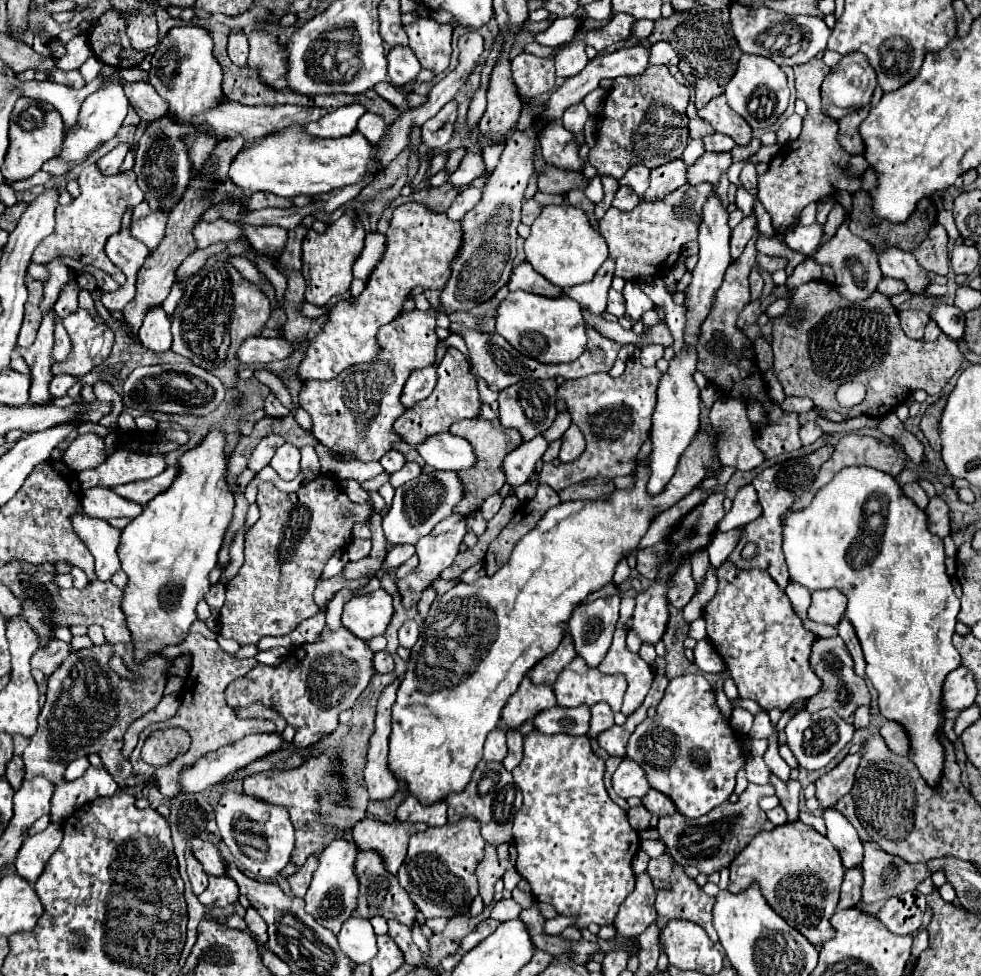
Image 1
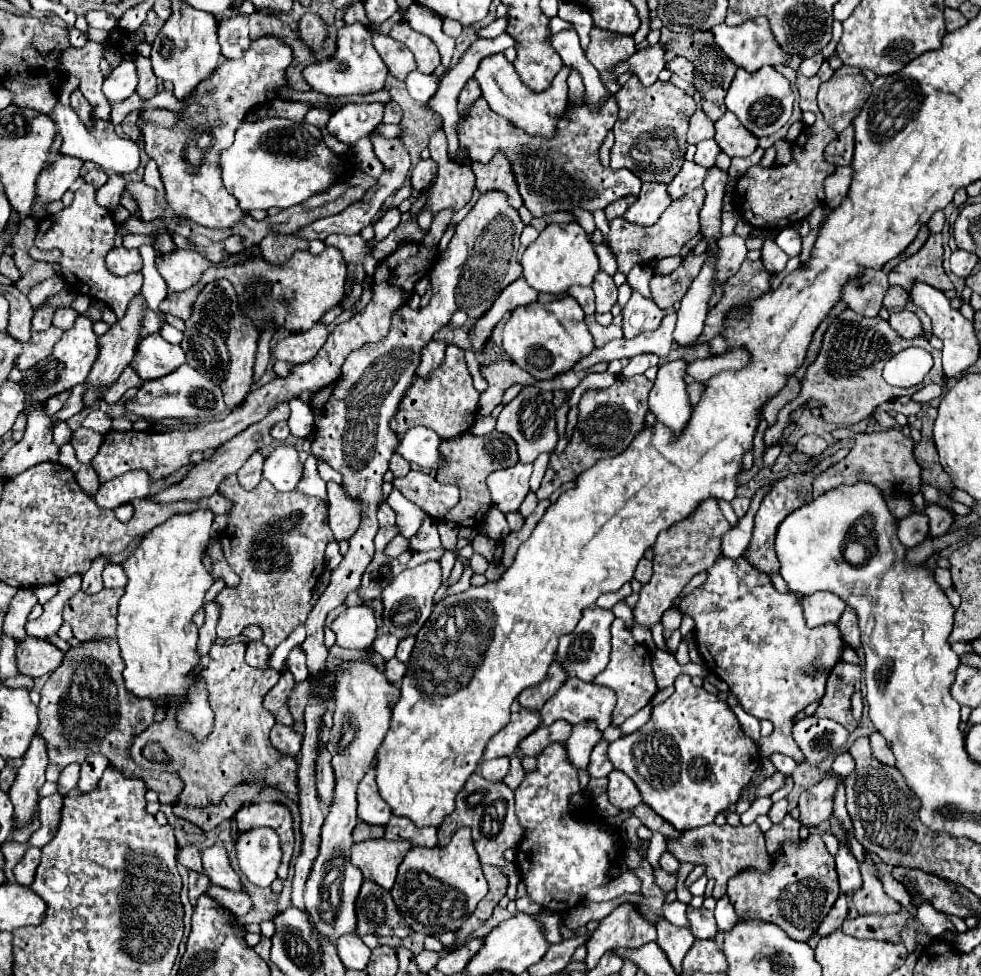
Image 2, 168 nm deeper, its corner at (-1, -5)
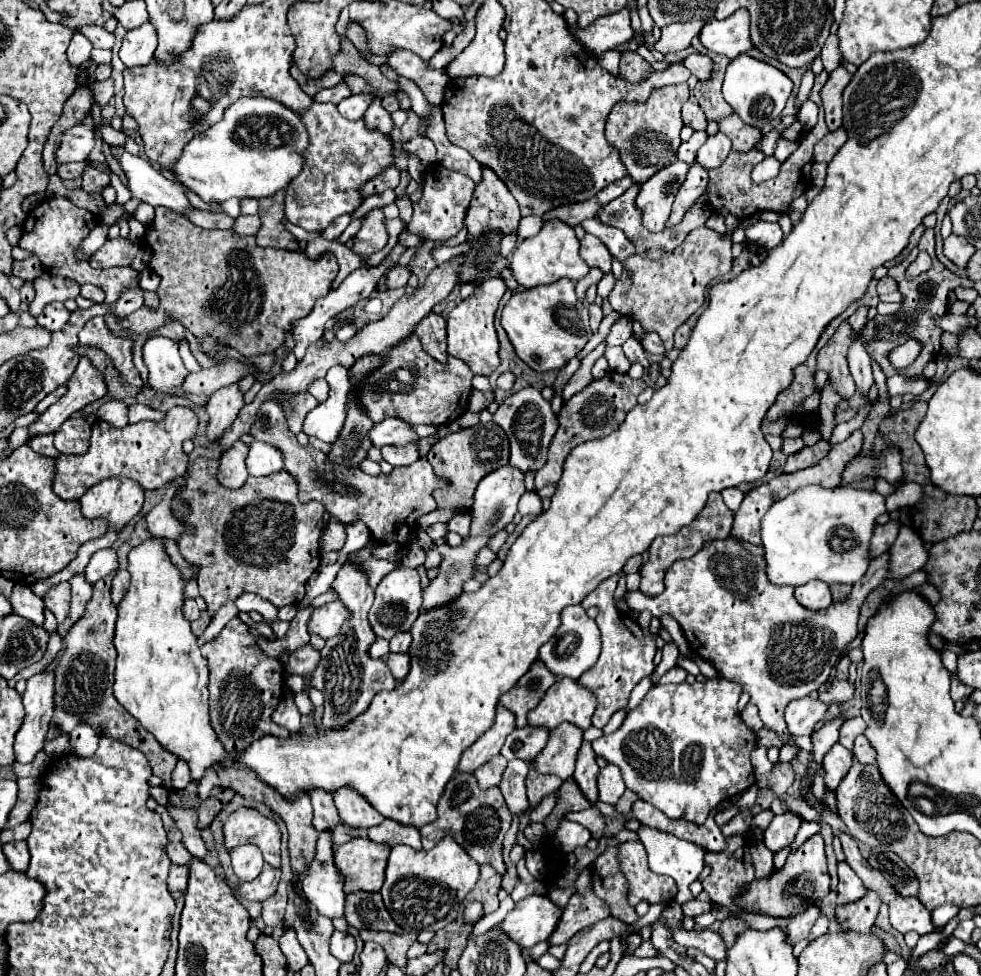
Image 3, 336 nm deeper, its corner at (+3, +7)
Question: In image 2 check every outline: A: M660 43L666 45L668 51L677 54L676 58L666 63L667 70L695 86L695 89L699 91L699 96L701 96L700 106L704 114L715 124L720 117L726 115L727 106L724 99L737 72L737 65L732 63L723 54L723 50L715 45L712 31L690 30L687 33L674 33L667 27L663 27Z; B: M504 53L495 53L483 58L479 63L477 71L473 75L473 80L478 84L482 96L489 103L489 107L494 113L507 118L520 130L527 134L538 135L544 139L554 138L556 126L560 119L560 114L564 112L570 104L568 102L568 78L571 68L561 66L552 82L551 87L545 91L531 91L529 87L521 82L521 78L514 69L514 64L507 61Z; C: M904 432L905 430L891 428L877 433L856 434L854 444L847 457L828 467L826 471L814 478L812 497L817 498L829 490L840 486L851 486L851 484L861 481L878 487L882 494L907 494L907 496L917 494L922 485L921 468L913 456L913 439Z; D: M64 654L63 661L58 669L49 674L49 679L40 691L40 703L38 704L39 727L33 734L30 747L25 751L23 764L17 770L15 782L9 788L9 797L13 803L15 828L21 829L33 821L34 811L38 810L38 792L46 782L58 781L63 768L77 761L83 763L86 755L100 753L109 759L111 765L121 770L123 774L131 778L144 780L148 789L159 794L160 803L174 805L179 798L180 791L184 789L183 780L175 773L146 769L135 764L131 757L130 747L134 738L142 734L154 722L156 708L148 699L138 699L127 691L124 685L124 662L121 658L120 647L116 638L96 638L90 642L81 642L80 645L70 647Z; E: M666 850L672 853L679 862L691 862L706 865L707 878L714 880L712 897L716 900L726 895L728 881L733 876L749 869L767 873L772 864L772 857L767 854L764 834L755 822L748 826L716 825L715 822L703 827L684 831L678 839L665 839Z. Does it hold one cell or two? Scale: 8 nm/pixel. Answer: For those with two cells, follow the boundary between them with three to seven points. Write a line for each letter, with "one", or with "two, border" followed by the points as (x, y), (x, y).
A: two, border (677, 56), (685, 57), (694, 67), (692, 82)
B: one
C: one
D: two, border (37, 731), (46, 744), (46, 781)
E: one

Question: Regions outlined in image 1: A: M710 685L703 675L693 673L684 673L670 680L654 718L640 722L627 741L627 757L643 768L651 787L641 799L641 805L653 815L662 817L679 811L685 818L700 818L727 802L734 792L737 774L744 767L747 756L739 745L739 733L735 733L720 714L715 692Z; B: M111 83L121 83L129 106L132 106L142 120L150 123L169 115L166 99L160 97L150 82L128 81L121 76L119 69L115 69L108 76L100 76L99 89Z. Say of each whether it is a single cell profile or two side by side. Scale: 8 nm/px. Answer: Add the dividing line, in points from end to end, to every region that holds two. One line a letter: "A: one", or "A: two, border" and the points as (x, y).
A: two, border (651, 788), (654, 787), (662, 791), (673, 802), (677, 810)
B: one

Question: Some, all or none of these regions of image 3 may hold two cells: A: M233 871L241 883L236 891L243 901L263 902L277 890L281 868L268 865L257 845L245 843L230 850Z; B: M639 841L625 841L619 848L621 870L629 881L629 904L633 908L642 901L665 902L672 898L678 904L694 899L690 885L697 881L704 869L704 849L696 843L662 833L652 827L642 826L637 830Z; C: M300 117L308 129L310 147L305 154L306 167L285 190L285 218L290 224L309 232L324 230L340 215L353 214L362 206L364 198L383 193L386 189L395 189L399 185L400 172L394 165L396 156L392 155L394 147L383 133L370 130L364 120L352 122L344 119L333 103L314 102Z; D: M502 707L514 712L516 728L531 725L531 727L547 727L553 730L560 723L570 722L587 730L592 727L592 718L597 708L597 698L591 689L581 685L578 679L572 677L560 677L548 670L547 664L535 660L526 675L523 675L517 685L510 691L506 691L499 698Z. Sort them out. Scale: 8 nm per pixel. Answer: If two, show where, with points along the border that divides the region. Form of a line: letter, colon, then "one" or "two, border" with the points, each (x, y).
A: two, border (265, 862), (259, 874), (251, 880), (241, 883)
B: two, border (641, 840), (646, 850), (648, 866), (674, 880), (676, 891), (673, 898)
C: two, border (393, 165), (391, 164), (379, 171), (359, 188), (358, 193), (363, 198)
D: two, border (558, 678), (526, 715), (528, 723)

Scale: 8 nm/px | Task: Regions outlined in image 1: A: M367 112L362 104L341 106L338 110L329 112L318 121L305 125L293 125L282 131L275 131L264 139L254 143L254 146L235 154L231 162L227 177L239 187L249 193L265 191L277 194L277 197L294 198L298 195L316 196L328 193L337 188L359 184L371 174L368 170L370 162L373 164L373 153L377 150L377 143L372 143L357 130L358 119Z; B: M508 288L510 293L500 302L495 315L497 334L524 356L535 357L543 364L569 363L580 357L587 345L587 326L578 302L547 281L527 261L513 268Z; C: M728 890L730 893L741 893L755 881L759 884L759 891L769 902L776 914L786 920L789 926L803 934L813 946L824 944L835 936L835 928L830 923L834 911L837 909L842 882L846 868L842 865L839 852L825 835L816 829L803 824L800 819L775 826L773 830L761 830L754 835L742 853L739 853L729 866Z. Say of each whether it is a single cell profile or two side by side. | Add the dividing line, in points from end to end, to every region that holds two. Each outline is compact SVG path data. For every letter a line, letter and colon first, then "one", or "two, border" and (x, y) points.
A: two, border (303, 125), (302, 127), (310, 135), (331, 138), (349, 134), (356, 129)
B: two, border (510, 291), (523, 289), (547, 296), (563, 294)
C: one

